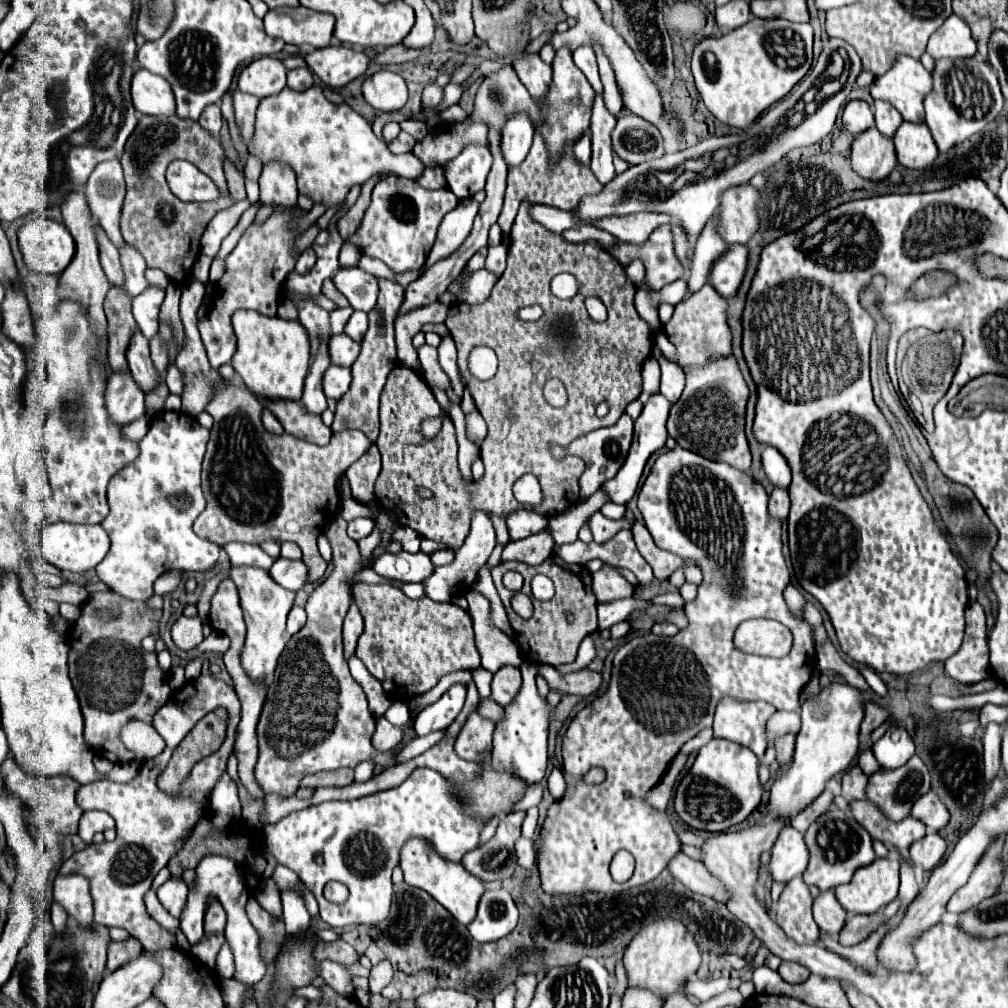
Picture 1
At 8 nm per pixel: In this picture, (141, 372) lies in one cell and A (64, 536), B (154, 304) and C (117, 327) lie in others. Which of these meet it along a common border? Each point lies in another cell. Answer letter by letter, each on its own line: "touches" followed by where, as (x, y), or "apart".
A: apart
B: touches (143, 335)
C: touches (127, 347)

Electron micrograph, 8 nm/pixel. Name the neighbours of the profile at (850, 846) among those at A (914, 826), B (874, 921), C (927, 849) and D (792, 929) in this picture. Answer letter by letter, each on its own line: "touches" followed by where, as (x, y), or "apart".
A: touches (862, 826)
B: apart
C: apart
D: touches (804, 881)

